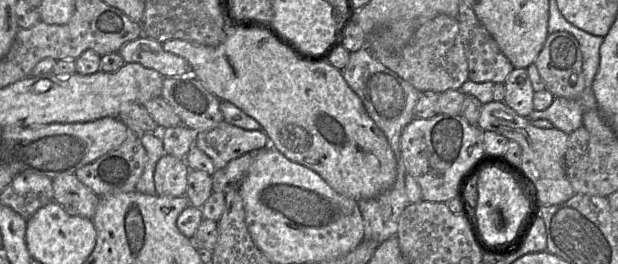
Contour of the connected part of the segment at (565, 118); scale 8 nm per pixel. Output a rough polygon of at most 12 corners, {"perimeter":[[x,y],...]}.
{"perimeter":[[555,97],[529,120],[546,119],[569,135],[583,125],[580,102]]}

